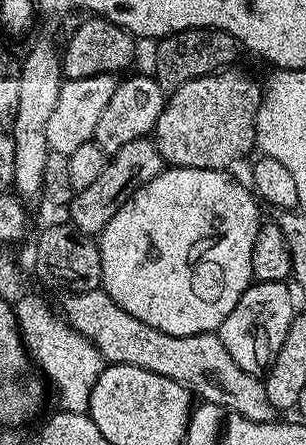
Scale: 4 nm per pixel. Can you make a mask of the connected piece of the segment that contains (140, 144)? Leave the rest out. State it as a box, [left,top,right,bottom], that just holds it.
[67,137,166,234]

